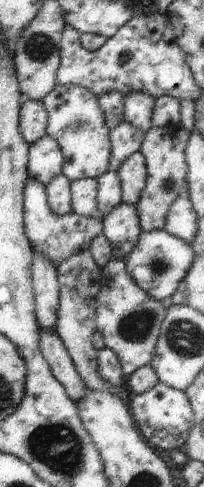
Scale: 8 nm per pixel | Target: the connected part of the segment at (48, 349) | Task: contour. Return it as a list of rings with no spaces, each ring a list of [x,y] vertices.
[[[40,328],[40,350],[42,350],[42,356],[46,358],[54,378],[64,386],[66,394],[75,403],[84,400],[82,396],[86,394],[86,386],[78,372],[62,339],[57,335],[55,330],[50,328]]]

